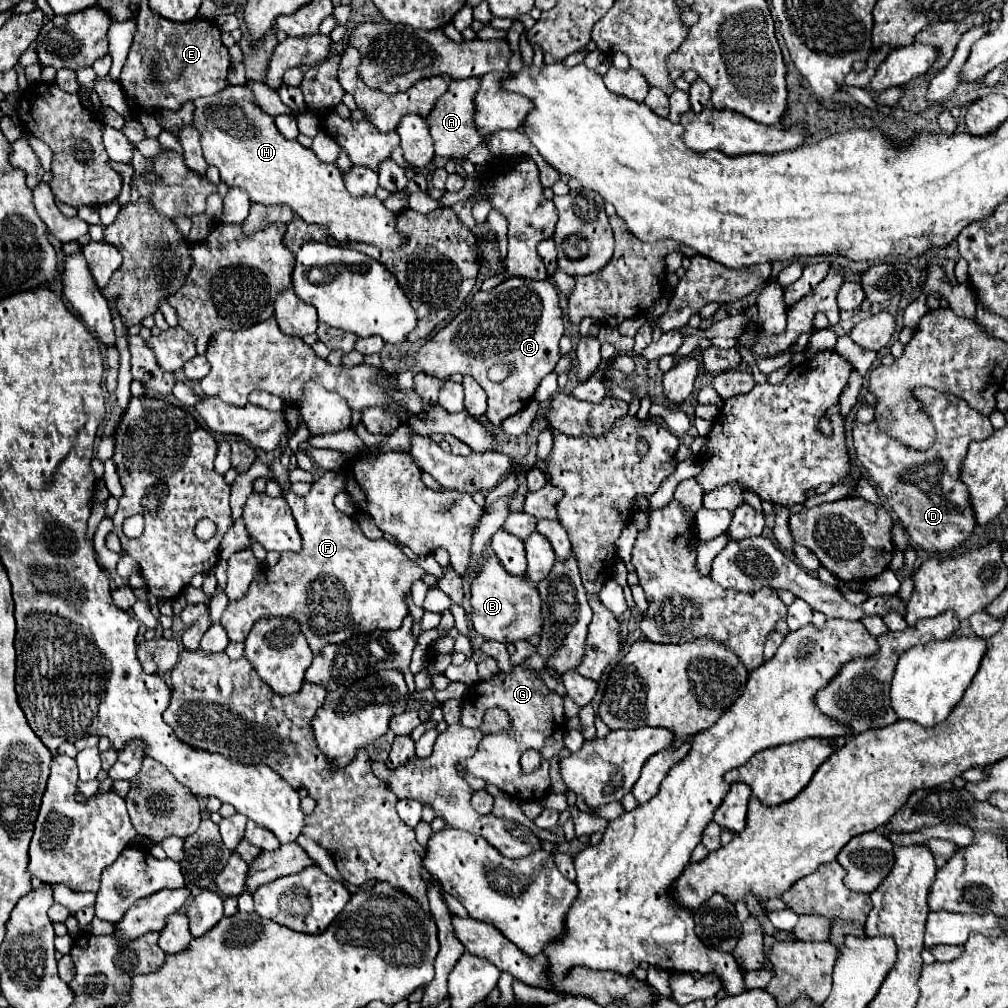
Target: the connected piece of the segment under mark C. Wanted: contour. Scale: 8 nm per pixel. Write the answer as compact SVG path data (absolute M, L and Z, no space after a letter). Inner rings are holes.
M508 277L492 291L474 293L468 307L422 345L414 355L414 367L440 381L454 373L472 375L488 395L488 423L500 427L508 415L518 413L534 397L538 383L554 371L560 359L558 343L562 335L564 317L554 285L548 279ZM498 363L508 363L512 369L506 381L494 383L486 373Z

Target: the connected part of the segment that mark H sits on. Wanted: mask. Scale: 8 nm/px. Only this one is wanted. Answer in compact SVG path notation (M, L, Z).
M226 87L210 97L194 99L196 111L192 125L200 131L200 143L208 165L220 171L220 179L228 187L240 187L250 193L250 201L266 205L288 205L296 215L308 223L324 225L328 235L336 241L360 241L376 245L380 249L398 249L404 245L404 237L396 231L396 213L388 211L378 197L352 197L342 181L340 169L332 163L324 163L312 149L302 147L298 141L288 141L274 127L274 117L254 105L254 97L246 87Z

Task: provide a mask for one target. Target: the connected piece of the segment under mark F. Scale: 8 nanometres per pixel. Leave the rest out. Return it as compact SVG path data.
M326 471L312 485L306 497L296 497L292 491L284 491L284 499L288 501L298 531L302 535L302 549L298 553L282 553L280 561L274 567L258 571L244 599L226 607L220 623L224 625L230 641L244 641L258 619L292 617L300 625L300 631L306 637L312 653L318 655L318 651L322 651L322 647L330 643L344 643L354 635L368 633L368 621L380 621L380 631L398 629L402 625L404 615L408 615L406 597L412 583L422 577L424 569L408 559L398 545L386 539L368 539L352 517L338 511L334 505L334 497L342 491L346 491L346 475L340 471Z

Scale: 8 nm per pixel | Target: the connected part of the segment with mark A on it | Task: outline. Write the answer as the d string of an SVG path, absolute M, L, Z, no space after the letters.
M478 77L472 79L462 79L462 81L452 81L448 91L436 101L434 109L430 111L430 115L426 117L428 125L430 125L430 133L434 139L434 147L436 147L436 155L442 155L445 158L461 158L464 159L474 147L478 147L478 143L482 141L480 133L476 131L474 123L472 123L472 113L474 113L474 93L478 91Z

